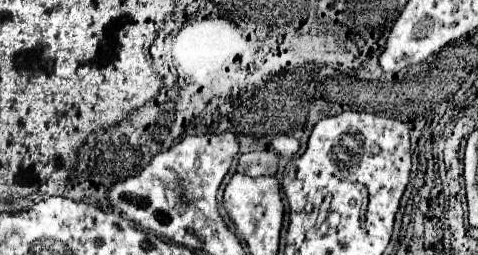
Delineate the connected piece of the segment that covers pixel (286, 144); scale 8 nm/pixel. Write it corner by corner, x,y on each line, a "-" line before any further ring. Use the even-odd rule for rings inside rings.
276,136
272,140
272,150
278,152
278,154
282,154
282,156
286,156
286,158
294,156
298,152
298,148
300,148
300,144
292,136

